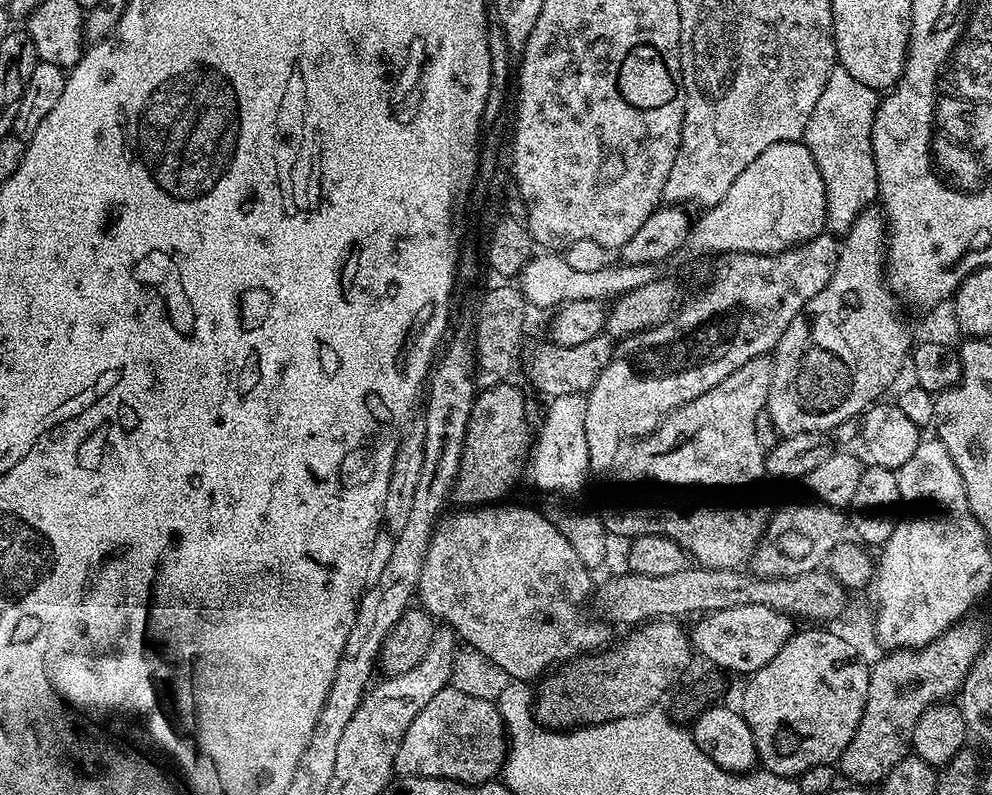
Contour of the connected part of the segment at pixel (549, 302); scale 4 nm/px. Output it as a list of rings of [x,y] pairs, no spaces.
[[[540,252],[533,255],[518,275],[518,287],[531,307],[533,305],[536,308],[552,306],[558,308],[570,301],[605,301],[619,297],[632,289],[651,284],[650,276],[654,276],[656,272],[658,272],[656,263],[625,264],[616,262],[602,267],[601,270],[581,273],[571,269],[563,255],[556,252]]]

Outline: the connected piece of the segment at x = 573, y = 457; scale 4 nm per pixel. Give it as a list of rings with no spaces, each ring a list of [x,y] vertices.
[[[558,395],[549,402],[546,416],[536,436],[532,455],[532,476],[535,484],[548,494],[572,496],[580,491],[591,468],[586,441],[586,402],[585,395]]]

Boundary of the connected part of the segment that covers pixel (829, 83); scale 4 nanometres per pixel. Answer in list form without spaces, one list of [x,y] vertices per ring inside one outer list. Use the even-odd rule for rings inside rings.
[[[839,66],[830,70],[830,78],[826,78],[826,86],[822,90],[822,98],[818,98],[818,103],[814,106],[814,114],[810,114],[810,122],[806,122],[803,143],[809,148],[813,155],[814,162],[817,163],[818,170],[821,171],[822,182],[825,183],[826,202],[828,203],[827,231],[832,234],[843,234],[850,230],[850,226],[858,218],[858,214],[863,212],[877,199],[880,191],[880,183],[876,177],[876,163],[874,162],[874,150],[872,149],[872,127],[876,117],[876,106],[878,103],[878,94],[870,86],[862,86],[862,82],[857,82],[851,74],[846,74],[846,70]]]

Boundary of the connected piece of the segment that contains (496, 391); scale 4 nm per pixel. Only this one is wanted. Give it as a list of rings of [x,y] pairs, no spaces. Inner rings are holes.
[[[511,383],[483,389],[471,408],[466,442],[460,459],[460,476],[456,479],[454,500],[460,506],[488,506],[500,502],[515,482],[520,460],[527,455],[532,434],[528,432],[526,400]]]

